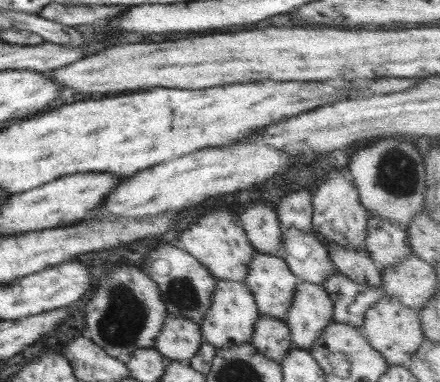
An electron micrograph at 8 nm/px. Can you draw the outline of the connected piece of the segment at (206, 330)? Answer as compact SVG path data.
M216 280L216 289L210 298L210 310L202 320L201 335L203 341L212 344L217 349L249 343L254 332L254 324L258 322L259 311L254 296L246 287L244 281Z

